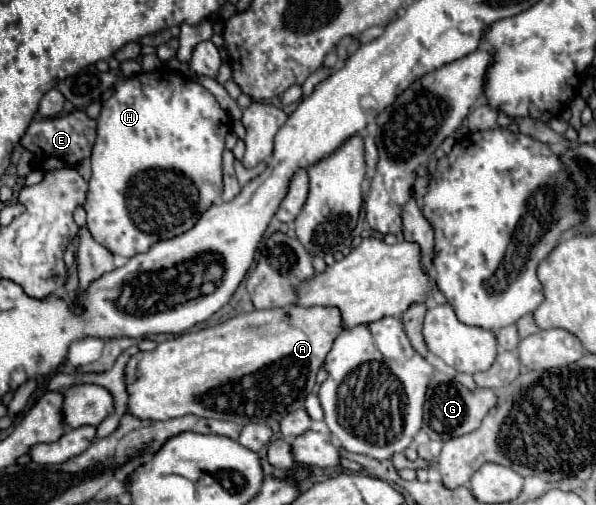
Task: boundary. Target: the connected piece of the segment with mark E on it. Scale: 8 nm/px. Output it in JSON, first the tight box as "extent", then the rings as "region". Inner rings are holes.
{"extent":[20,110,96,172],"region":[[[74,110],[66,116],[34,120],[20,144],[32,152],[34,166],[38,166],[44,172],[50,172],[58,168],[74,168],[82,158],[88,158],[94,146],[94,138],[96,138],[96,122],[90,120],[82,110]]]}

